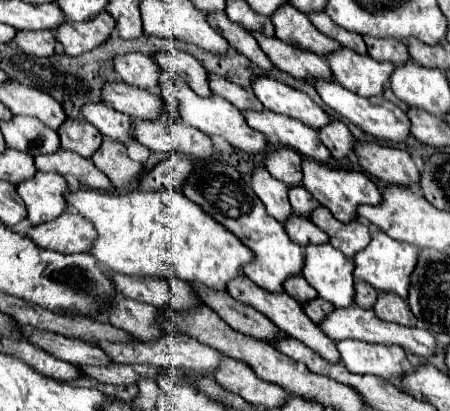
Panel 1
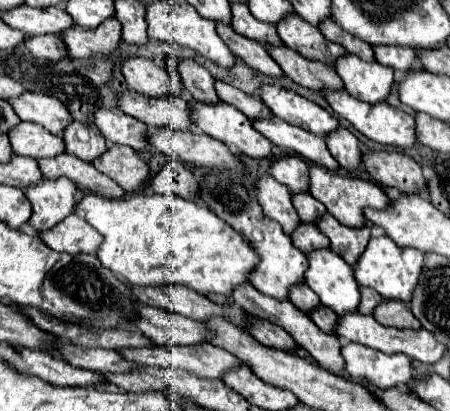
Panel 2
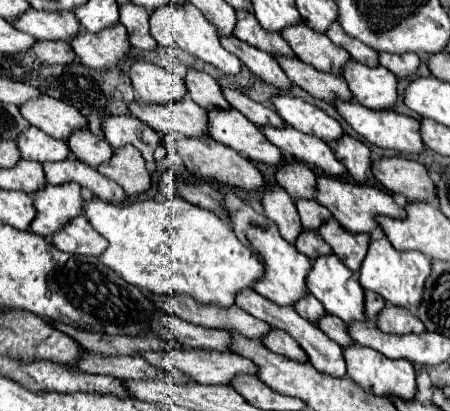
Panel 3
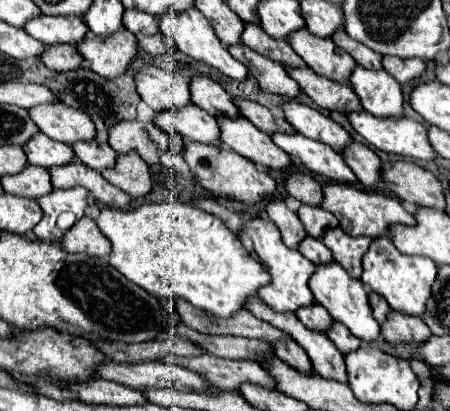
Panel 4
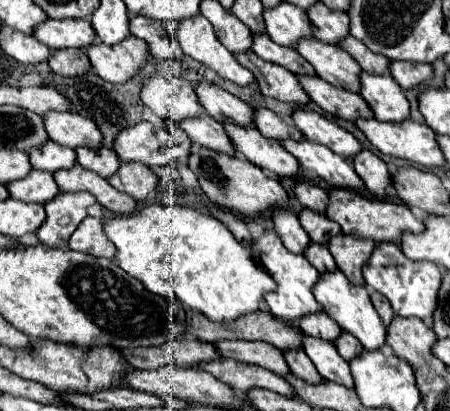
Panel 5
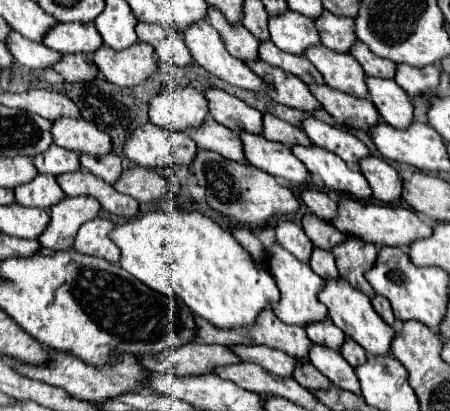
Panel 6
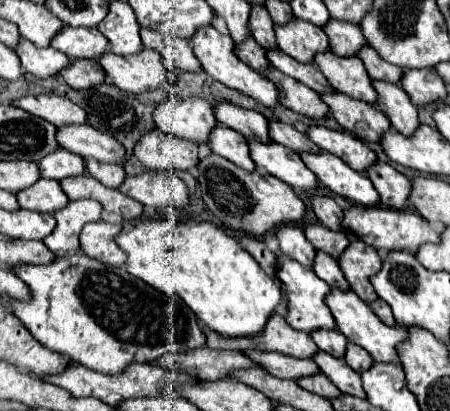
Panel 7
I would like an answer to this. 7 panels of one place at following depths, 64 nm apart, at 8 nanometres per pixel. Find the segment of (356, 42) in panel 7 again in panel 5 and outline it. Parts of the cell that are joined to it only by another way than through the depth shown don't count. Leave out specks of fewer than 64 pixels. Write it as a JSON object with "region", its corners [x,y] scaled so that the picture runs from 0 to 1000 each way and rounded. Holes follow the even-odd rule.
{"region":[[[716,5],[702,10],[702,19],[693,19],[693,29],[684,29],[684,44],[693,49],[698,92],[716,97],[720,107],[756,112],[764,88],[773,92],[773,83],[778,83],[778,44],[769,39],[769,29],[733,24]]]}

